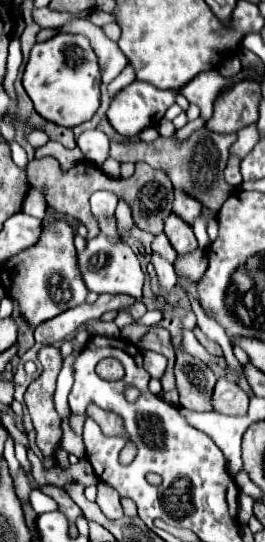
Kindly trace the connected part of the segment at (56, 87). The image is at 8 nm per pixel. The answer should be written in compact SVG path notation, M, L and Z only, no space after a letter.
M58 33L44 43L36 43L22 77L24 89L34 103L34 109L48 121L62 127L76 127L92 119L100 107L102 73L98 57L84 35Z

